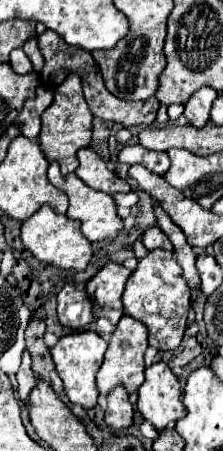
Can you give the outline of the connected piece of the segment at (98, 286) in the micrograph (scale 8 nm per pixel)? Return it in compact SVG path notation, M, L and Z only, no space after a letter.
M110 262L86 286L88 296L96 302L98 310L104 312L104 318L108 318L112 324L118 324L118 320L124 316L122 290L130 274L132 270L124 268L122 264Z

